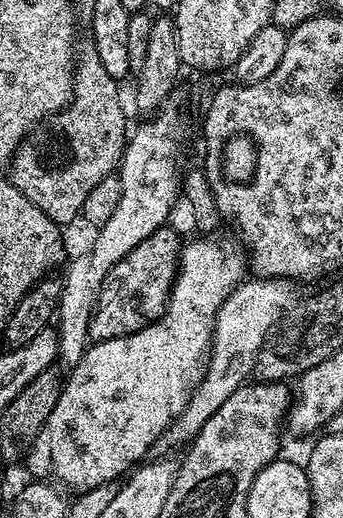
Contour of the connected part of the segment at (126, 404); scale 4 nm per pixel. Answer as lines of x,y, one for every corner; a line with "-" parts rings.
201,235
184,246
181,251
181,263
177,270
177,280
173,282
173,291
169,298
169,306
165,308
165,314
159,320
153,321
147,327
143,327
138,333
126,333
119,339
111,339
110,341
99,341
90,344
85,350
84,355
79,359
79,363
72,366
73,373
61,386
61,394
55,403
55,411
51,411
51,415
47,415
47,423
43,423
43,431
39,431
39,435
35,439
35,443
29,449
27,464
33,472
32,476
37,479
48,479
53,483
60,483
62,486
70,485
74,491
84,491
86,489
97,488
108,481
116,481
124,478
152,450
153,442
165,434
165,429
172,423
176,417
189,405
193,393
197,389
197,384
201,382
207,368
207,358
211,353
213,344
213,328
217,322
217,312
227,299
227,295
231,295
231,291
236,289
242,281
247,277
247,250
236,236
233,237
217,237
218,235

